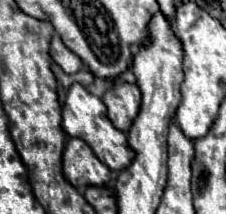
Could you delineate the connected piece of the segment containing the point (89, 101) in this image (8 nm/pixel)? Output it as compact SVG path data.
M73 83L69 87L69 91L67 91L67 99L63 103L63 121L61 121L61 127L63 127L63 131L69 137L83 139L93 149L93 153L97 155L97 159L103 161L113 171L125 169L131 163L131 159L133 159L133 151L127 145L127 135L111 125L111 121L107 117L107 111L105 111L105 103L99 97L87 93L85 87L79 85L79 83Z

